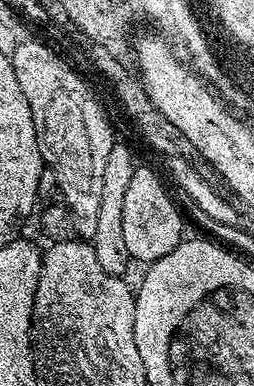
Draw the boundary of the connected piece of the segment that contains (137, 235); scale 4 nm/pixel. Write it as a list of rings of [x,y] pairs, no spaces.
[[[136,166],[129,189],[125,189],[125,205],[121,209],[121,237],[128,256],[132,260],[140,259],[143,265],[150,265],[165,257],[165,253],[175,248],[184,235],[183,219],[174,201],[167,196],[162,181],[149,168]]]

